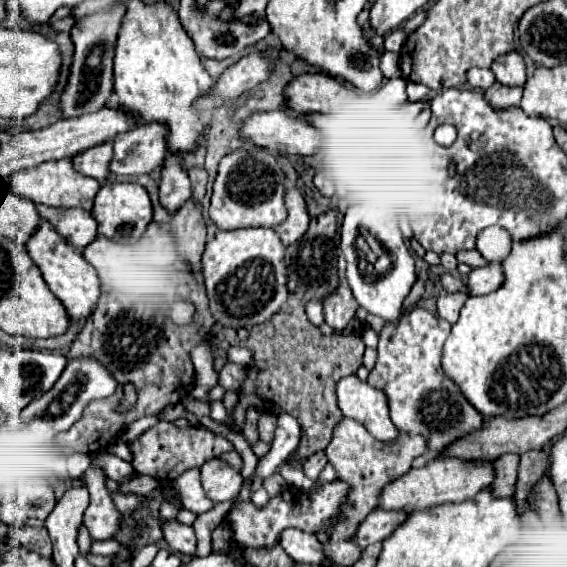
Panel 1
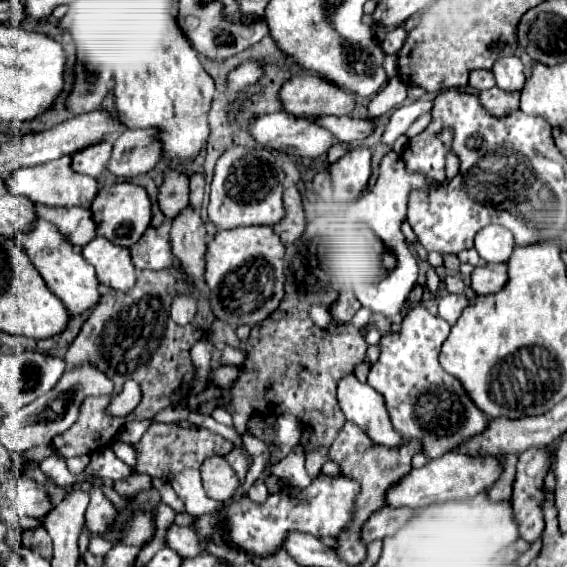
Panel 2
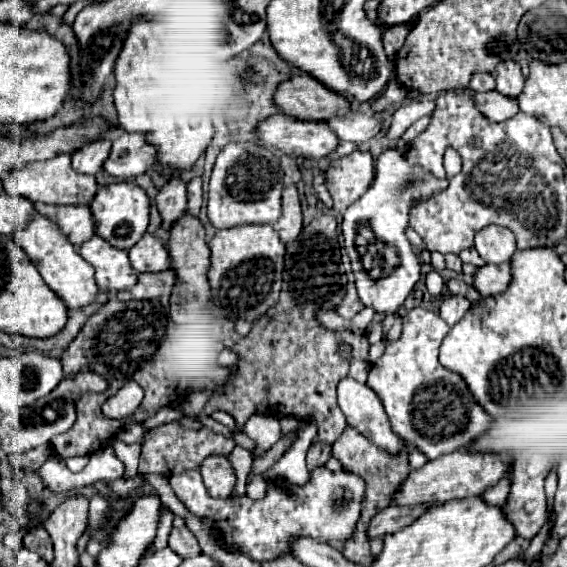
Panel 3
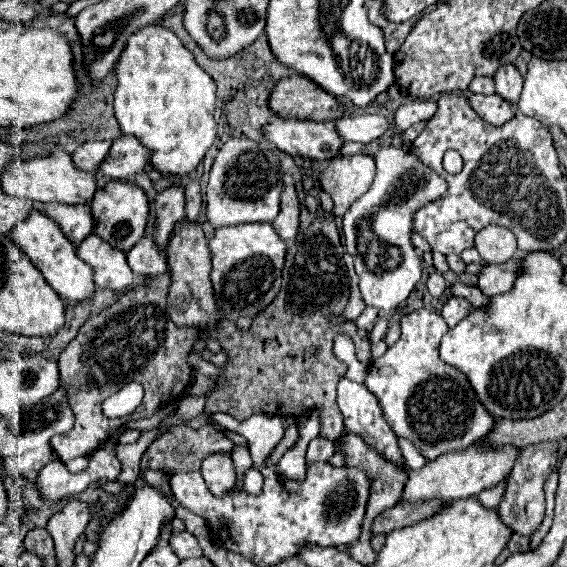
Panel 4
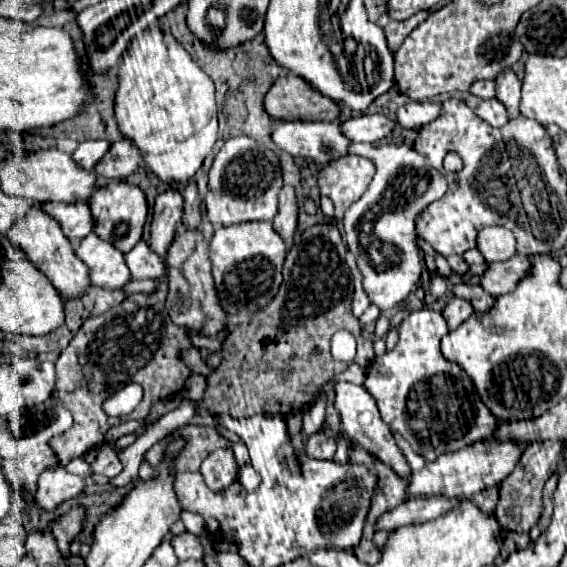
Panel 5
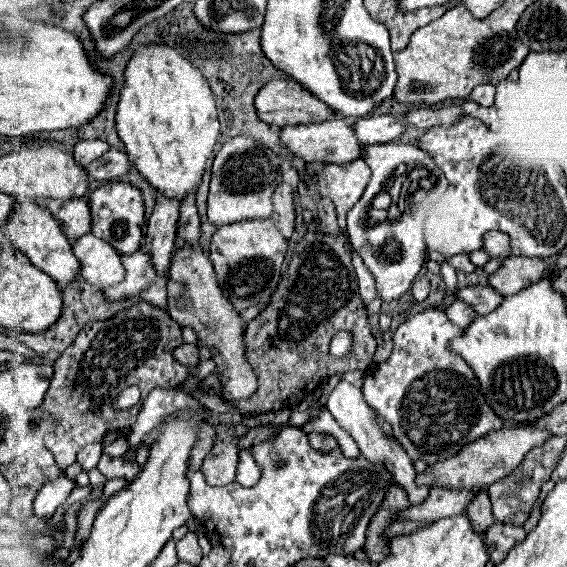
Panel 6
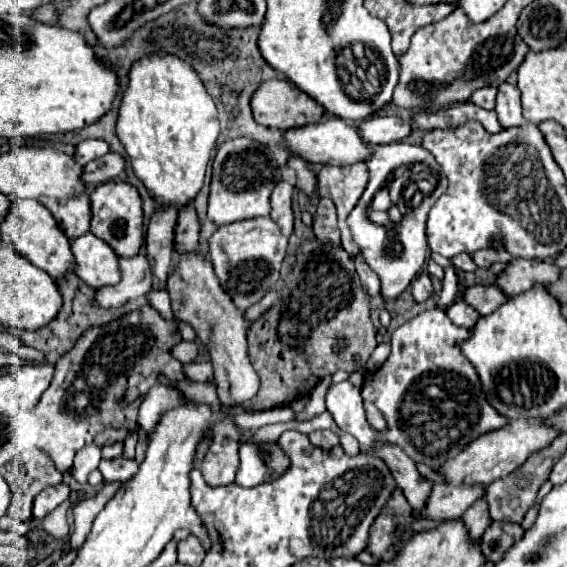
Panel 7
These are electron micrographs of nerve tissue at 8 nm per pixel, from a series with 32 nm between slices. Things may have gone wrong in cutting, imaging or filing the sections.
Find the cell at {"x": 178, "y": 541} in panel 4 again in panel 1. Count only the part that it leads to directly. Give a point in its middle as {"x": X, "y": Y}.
{"x": 181, "y": 539}

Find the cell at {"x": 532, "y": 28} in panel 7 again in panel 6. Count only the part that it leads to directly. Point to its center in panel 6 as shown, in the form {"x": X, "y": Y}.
{"x": 546, "y": 26}

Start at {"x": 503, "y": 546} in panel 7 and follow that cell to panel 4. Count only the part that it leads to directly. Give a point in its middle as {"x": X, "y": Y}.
{"x": 518, "y": 543}

